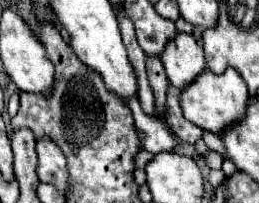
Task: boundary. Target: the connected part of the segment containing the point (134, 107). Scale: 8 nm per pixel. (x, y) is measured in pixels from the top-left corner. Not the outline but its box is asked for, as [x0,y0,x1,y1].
[127,99,179,155]

